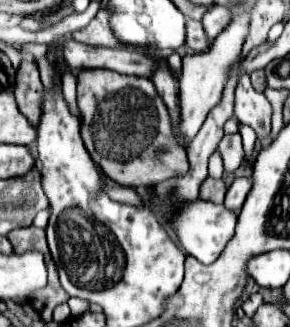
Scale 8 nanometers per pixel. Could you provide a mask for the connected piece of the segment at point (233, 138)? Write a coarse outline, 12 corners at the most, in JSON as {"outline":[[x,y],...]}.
{"outline":[[225,135],[219,143],[225,171],[243,163],[241,135]]}

